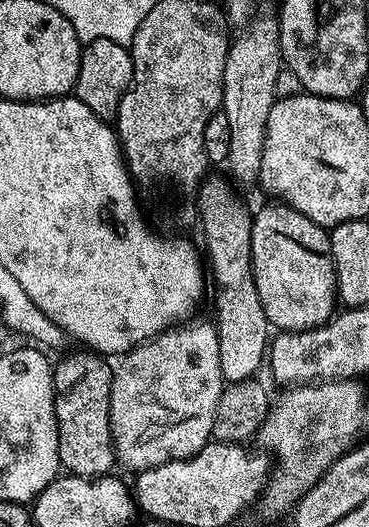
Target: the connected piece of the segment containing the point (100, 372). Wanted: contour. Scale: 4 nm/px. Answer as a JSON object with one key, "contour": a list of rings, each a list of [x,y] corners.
{"contour":[[[89,351],[71,353],[53,365],[55,378],[55,414],[59,432],[59,464],[68,474],[77,477],[101,477],[112,472],[111,465],[116,464],[115,450],[111,447],[111,402],[112,366],[106,365],[104,358]]]}

